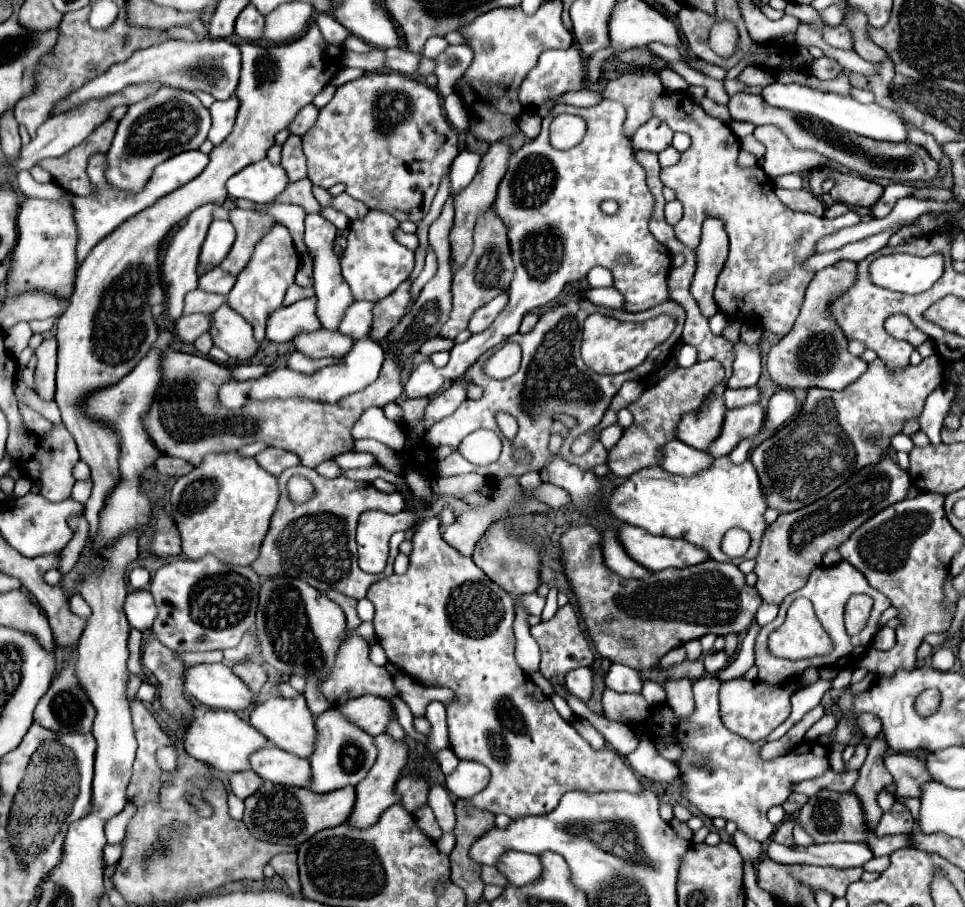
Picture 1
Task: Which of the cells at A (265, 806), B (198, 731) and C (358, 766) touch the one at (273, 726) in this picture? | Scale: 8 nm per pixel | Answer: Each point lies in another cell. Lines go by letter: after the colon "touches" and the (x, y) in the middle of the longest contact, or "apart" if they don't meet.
A: apart
B: touches (257, 730)
C: touches (315, 738)

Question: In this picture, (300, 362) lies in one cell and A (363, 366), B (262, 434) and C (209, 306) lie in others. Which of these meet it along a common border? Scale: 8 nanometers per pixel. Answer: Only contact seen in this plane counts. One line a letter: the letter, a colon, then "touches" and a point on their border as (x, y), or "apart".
A: touches (316, 369)
B: apart
C: apart

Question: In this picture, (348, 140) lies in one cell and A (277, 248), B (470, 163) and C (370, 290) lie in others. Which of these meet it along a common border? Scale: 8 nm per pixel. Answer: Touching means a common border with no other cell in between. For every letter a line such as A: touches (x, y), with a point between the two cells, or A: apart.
A: apart
B: touches (455, 158)
C: touches (387, 213)

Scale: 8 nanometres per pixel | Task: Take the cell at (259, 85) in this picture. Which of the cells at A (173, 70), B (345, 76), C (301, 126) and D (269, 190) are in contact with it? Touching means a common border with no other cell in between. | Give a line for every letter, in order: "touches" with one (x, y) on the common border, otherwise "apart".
A: touches (240, 68)
B: touches (335, 74)
C: touches (299, 112)
D: touches (239, 171)

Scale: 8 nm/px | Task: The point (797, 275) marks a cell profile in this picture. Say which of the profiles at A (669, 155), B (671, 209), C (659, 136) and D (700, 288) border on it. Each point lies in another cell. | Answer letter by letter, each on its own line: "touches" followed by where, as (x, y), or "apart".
A: touches (674, 163)
B: touches (682, 211)
C: touches (665, 123)
D: touches (726, 257)

